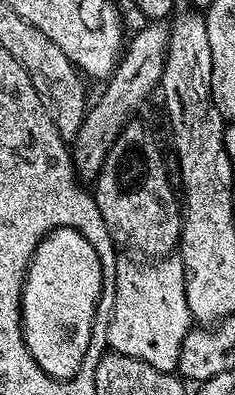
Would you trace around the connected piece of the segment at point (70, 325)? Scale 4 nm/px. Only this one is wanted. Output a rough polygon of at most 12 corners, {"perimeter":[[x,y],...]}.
{"perimeter":[[59,227],[21,295],[28,351],[72,378],[93,336],[98,254]]}

